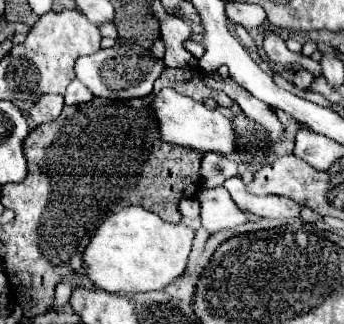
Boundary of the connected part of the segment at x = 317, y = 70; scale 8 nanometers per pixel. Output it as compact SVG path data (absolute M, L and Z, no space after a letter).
M267 33L263 37L263 51L267 55L269 61L273 63L281 63L281 65L301 65L303 69L311 71L313 75L321 75L321 67L319 63L315 63L313 59L307 59L299 53L291 53L285 45L285 41L277 35L277 33Z

